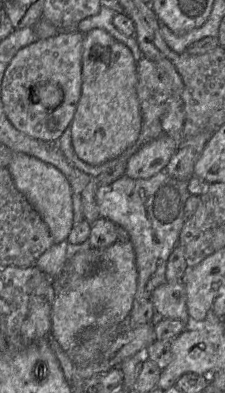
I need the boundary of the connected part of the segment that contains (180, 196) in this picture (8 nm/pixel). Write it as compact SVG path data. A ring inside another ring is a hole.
M161 170L147 179L133 179L123 174L95 191L99 215L123 228L133 245L138 271L135 302L150 299L153 291L166 282L167 261L186 221L184 206L190 196L187 186L188 181L176 179Z

